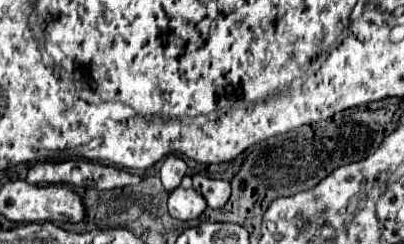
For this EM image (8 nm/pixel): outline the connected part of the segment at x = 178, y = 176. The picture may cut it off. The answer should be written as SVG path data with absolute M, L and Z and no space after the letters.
M168 155L160 167L160 179L162 179L162 185L172 191L180 185L182 177L186 175L186 163L178 157L178 155Z

